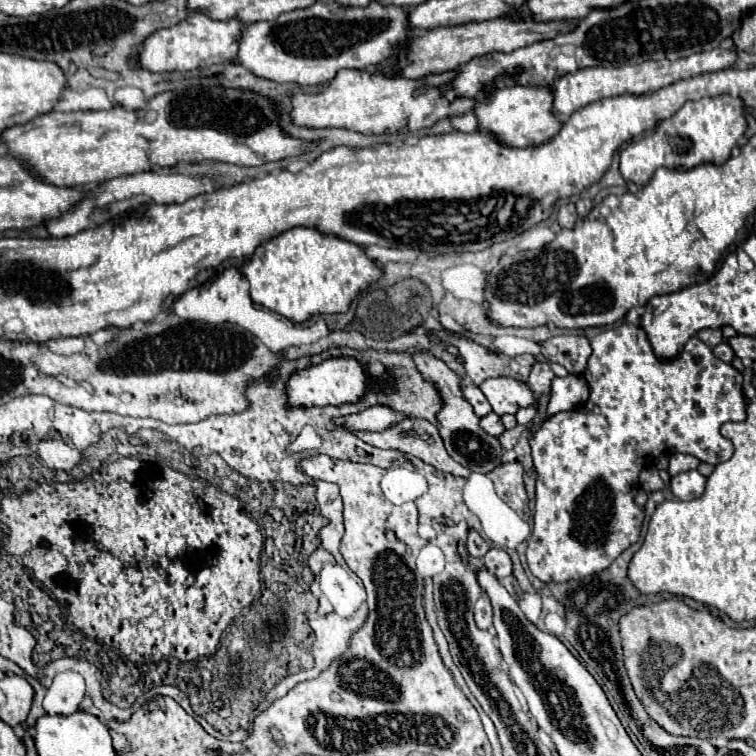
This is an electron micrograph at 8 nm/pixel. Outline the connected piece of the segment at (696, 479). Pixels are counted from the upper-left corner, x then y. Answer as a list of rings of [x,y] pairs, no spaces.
[[[697,470],[681,472],[671,478],[671,492],[679,500],[695,500],[705,490],[705,476],[701,476]]]

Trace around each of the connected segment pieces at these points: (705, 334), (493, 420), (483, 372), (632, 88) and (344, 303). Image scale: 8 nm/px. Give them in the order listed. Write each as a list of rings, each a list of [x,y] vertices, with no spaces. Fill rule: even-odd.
[[[717,328],[717,330],[701,330],[697,336],[699,336],[705,344],[709,344],[711,348],[723,342],[723,334],[721,334],[721,330],[719,330],[719,328]]]
[[[491,412],[489,416],[483,416],[481,418],[481,428],[487,432],[487,434],[491,434],[491,436],[501,436],[503,434],[503,424],[501,424],[501,418],[495,414],[495,412]]]
[[[433,330],[433,334],[437,338],[441,338],[443,342],[449,342],[459,348],[461,356],[465,358],[465,370],[477,386],[481,382],[485,382],[487,378],[495,378],[495,376],[527,380],[527,376],[531,372],[531,364],[535,362],[531,354],[509,358],[505,354],[491,352],[473,340],[457,340],[445,330]]]
[[[715,48],[711,52],[701,52],[701,54],[693,54],[675,62],[669,60],[647,60],[643,64],[625,64],[621,68],[581,68],[573,74],[561,76],[557,80],[557,84],[553,86],[553,114],[559,118],[567,118],[571,116],[575,110],[603,100],[603,98],[611,98],[611,96],[621,96],[621,94],[649,94],[655,90],[661,90],[677,80],[685,80],[685,78],[693,78],[699,74],[707,74],[707,72],[717,72],[723,68],[729,68],[731,64],[735,64],[737,54],[727,50],[727,48]]]
[[[295,226],[261,244],[241,272],[251,284],[255,304],[297,324],[313,316],[347,312],[353,298],[383,276],[381,266],[365,254],[363,246],[309,226]]]

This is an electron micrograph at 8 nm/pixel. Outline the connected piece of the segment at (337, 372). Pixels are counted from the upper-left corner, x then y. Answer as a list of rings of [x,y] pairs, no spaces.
[[[331,358],[319,366],[311,366],[303,372],[297,372],[287,384],[287,394],[293,406],[301,406],[301,404],[303,406],[325,406],[325,404],[339,406],[345,402],[355,402],[359,396],[363,396],[367,382],[369,378],[355,358]]]

